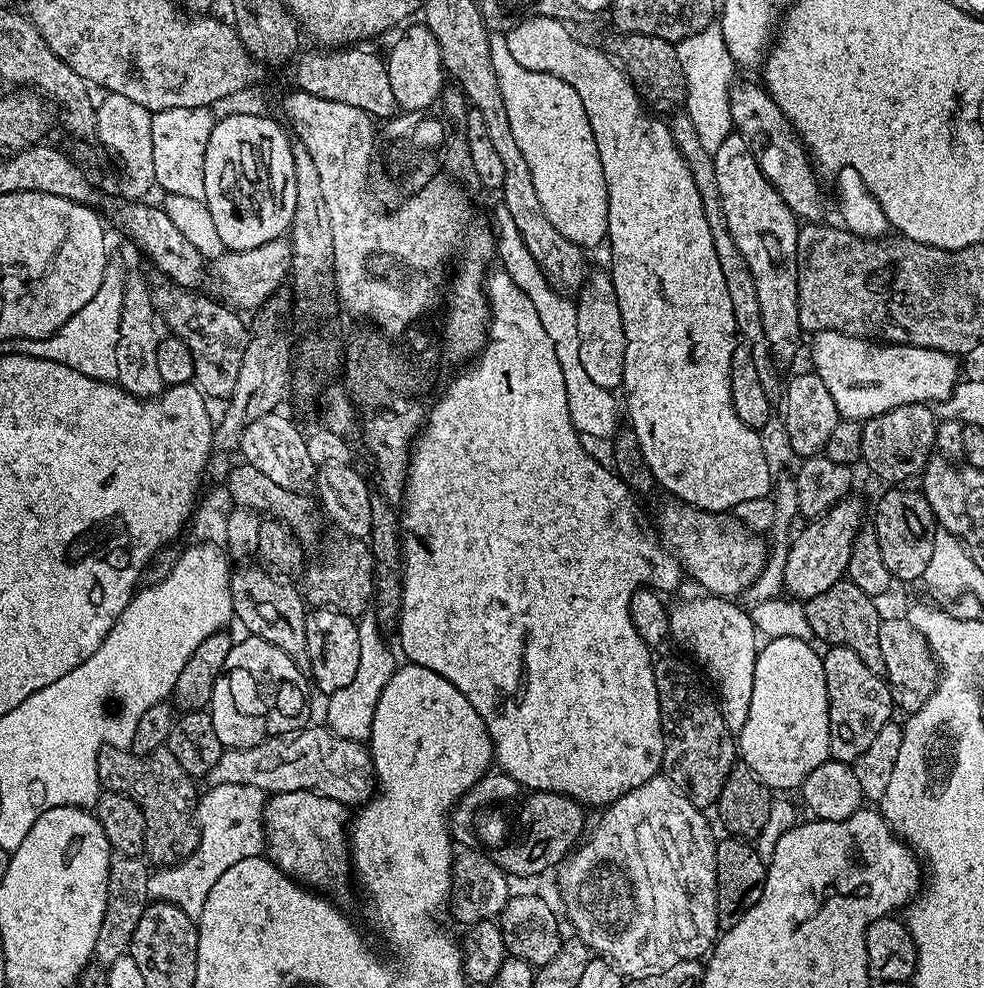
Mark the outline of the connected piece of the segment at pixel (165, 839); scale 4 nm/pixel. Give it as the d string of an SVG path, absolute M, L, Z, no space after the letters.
M105 746L98 750L96 773L101 789L123 792L142 810L142 818L146 818L144 856L153 865L178 864L193 856L200 841L200 823L196 820L197 781L178 766L178 758L172 752L161 750L139 756L127 748Z

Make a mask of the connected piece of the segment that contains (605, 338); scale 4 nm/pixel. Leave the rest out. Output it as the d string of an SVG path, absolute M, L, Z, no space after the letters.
M607 271L596 272L593 276L591 273L578 293L575 306L578 318L578 358L582 358L586 375L590 377L590 382L594 382L594 386L619 389L624 383L626 334L622 330L622 314L618 310L611 275Z

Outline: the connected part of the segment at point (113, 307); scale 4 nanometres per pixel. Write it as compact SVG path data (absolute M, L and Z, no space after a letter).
M109 262L104 271L102 286L98 286L98 294L94 294L94 298L90 298L90 302L86 302L86 306L82 306L82 310L78 310L70 322L66 322L66 326L50 334L50 338L11 341L11 351L60 362L70 370L86 374L86 378L115 382L118 378L118 326L122 322L125 275L126 268L116 262Z

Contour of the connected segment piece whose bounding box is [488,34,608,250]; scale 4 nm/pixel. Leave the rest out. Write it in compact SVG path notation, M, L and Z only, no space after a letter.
M489 35L488 42L494 74L498 76L500 93L506 101L510 130L514 130L514 139L530 166L530 174L534 174L534 190L538 190L538 199L542 202L542 210L546 210L546 218L550 218L550 226L554 226L558 234L570 238L570 242L585 250L603 245L608 234L606 178L602 174L602 158L598 158L594 130L590 130L590 118L586 118L586 110L582 106L582 98L578 98L578 90L562 82L562 78L518 66L503 35Z

